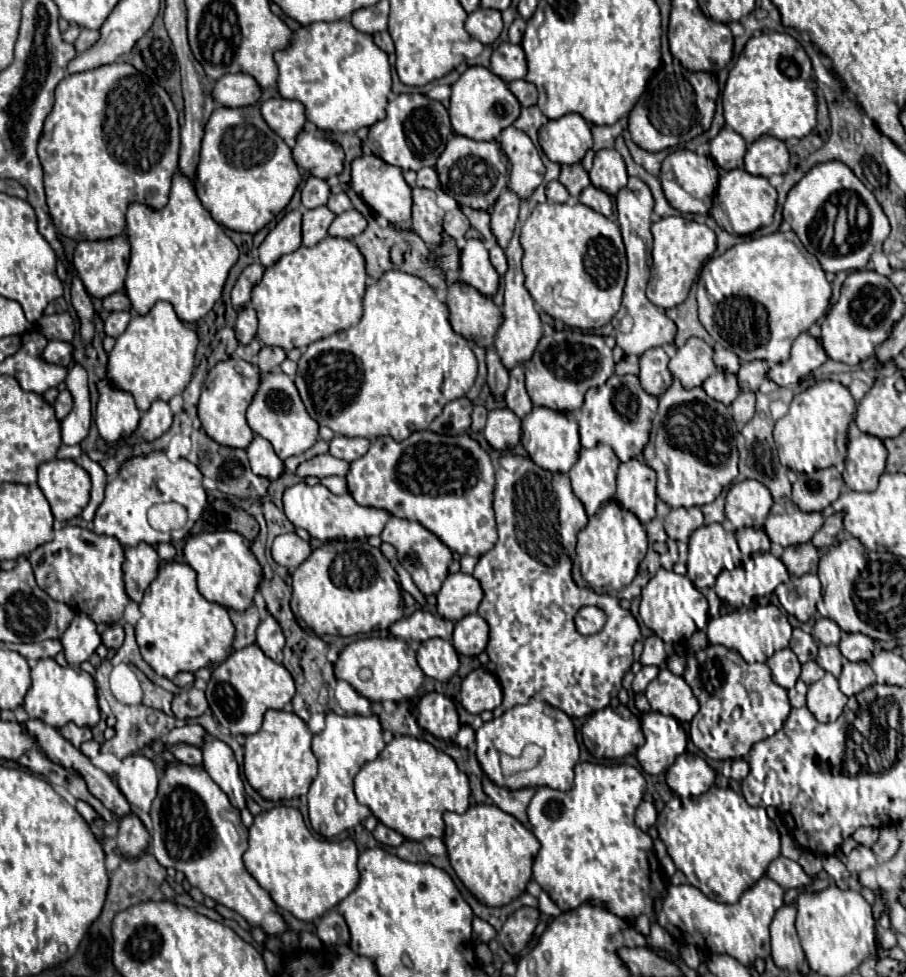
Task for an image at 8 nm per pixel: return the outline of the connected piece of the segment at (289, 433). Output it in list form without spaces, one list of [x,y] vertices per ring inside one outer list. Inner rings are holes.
[[[267,373],[261,379],[261,385],[247,409],[247,421],[253,433],[267,439],[273,445],[279,459],[283,461],[287,457],[305,453],[309,447],[315,445],[317,435],[319,435],[317,421],[313,421],[309,413],[305,411],[305,405],[297,393],[295,383],[285,373]]]

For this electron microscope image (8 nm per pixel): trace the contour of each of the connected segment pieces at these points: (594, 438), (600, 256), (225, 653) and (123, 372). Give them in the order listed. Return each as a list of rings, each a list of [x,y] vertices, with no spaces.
[[[611,375],[605,385],[589,389],[585,395],[585,403],[577,415],[579,419],[579,435],[583,447],[593,447],[597,443],[607,443],[619,461],[629,461],[639,457],[643,447],[649,441],[651,419],[657,411],[657,397],[643,391],[639,379],[635,375]]]
[[[547,201],[533,209],[529,219],[521,227],[519,239],[523,247],[521,263],[525,273],[525,287],[531,293],[533,301],[547,315],[577,329],[597,329],[611,321],[611,317],[621,307],[625,275],[627,275],[627,257],[625,257],[625,247],[623,247],[623,239],[617,223],[589,209],[583,203]]]
[[[167,563],[165,567],[161,567],[157,579],[145,591],[139,611],[141,611],[141,619],[135,625],[137,643],[143,659],[155,669],[157,675],[173,679],[181,671],[195,673],[201,667],[213,667],[229,657],[229,651],[233,647],[233,637],[235,637],[229,613],[225,607],[217,603],[209,603],[205,601],[205,597],[201,597],[197,589],[197,573],[193,573],[193,569],[187,563]]]
[[[159,301],[145,317],[135,315],[129,321],[127,331],[117,337],[115,347],[109,353],[107,377],[111,385],[135,397],[139,411],[147,411],[155,399],[169,401],[173,395],[183,393],[193,375],[197,341],[195,331],[179,321],[173,305]]]

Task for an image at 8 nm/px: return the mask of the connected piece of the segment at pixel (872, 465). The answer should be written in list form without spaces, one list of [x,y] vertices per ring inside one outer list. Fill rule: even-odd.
[[[869,433],[851,439],[843,471],[845,485],[853,491],[877,489],[879,477],[885,473],[885,459],[887,453],[881,439]]]

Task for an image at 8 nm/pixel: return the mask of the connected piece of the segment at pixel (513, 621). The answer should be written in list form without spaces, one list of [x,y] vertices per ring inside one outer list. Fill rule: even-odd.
[[[509,453],[499,459],[495,477],[497,483],[493,507],[499,541],[491,551],[479,557],[473,577],[485,591],[477,613],[491,629],[487,655],[495,663],[495,673],[503,689],[501,711],[509,711],[515,705],[527,703],[527,697],[533,697],[561,709],[569,717],[585,717],[607,707],[609,701],[621,691],[621,679],[633,665],[633,643],[641,639],[639,623],[631,611],[619,605],[617,597],[605,597],[591,589],[579,589],[571,579],[577,533],[587,525],[587,513],[571,491],[569,477],[563,473],[545,471],[529,457],[525,459]],[[585,605],[601,607],[607,615],[605,627],[589,637],[577,633],[573,623],[575,613]]]

